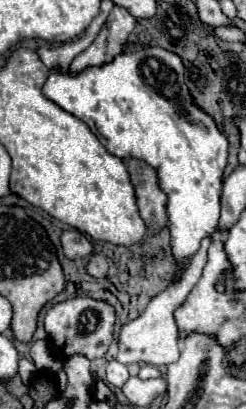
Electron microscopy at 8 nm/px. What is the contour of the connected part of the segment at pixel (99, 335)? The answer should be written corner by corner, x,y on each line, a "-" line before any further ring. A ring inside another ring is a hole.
75,297
57,303
45,315
45,331
51,339
53,351
59,355
73,355
81,351
87,359
103,357
113,341
115,309
107,301
97,301
93,297

